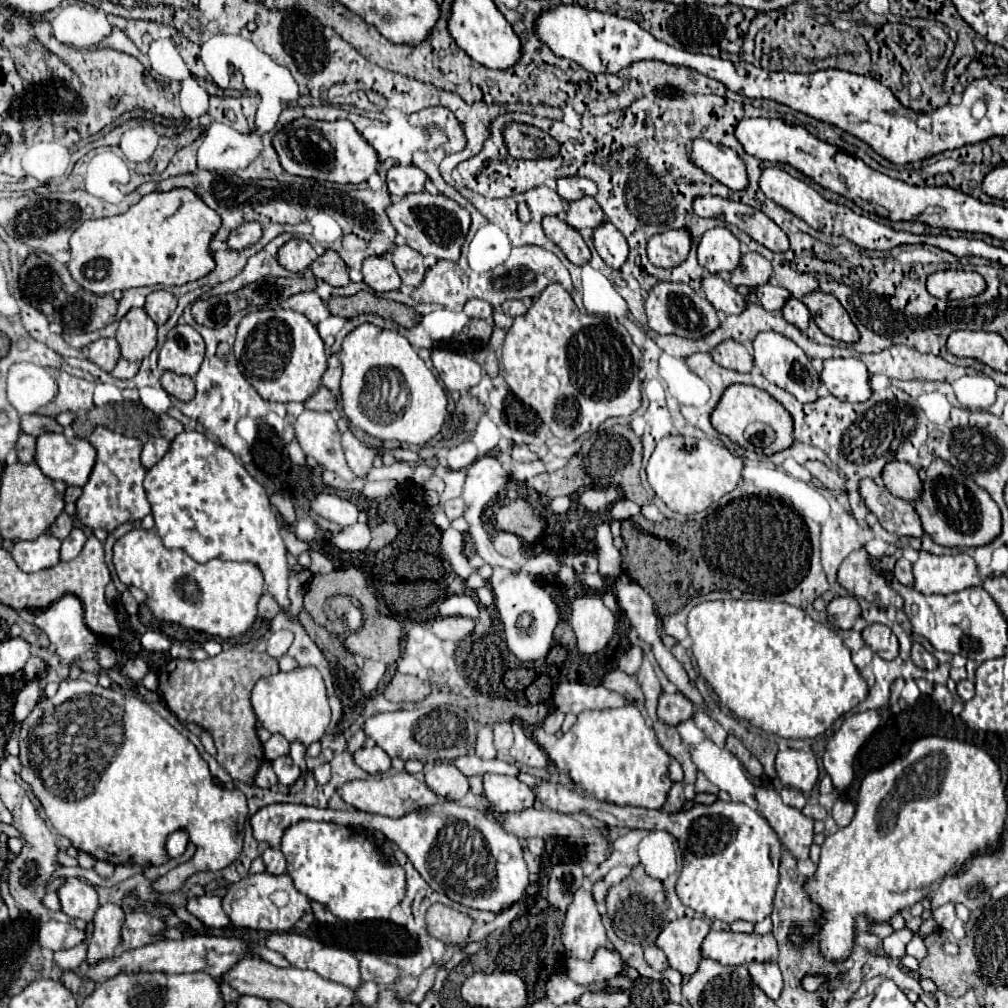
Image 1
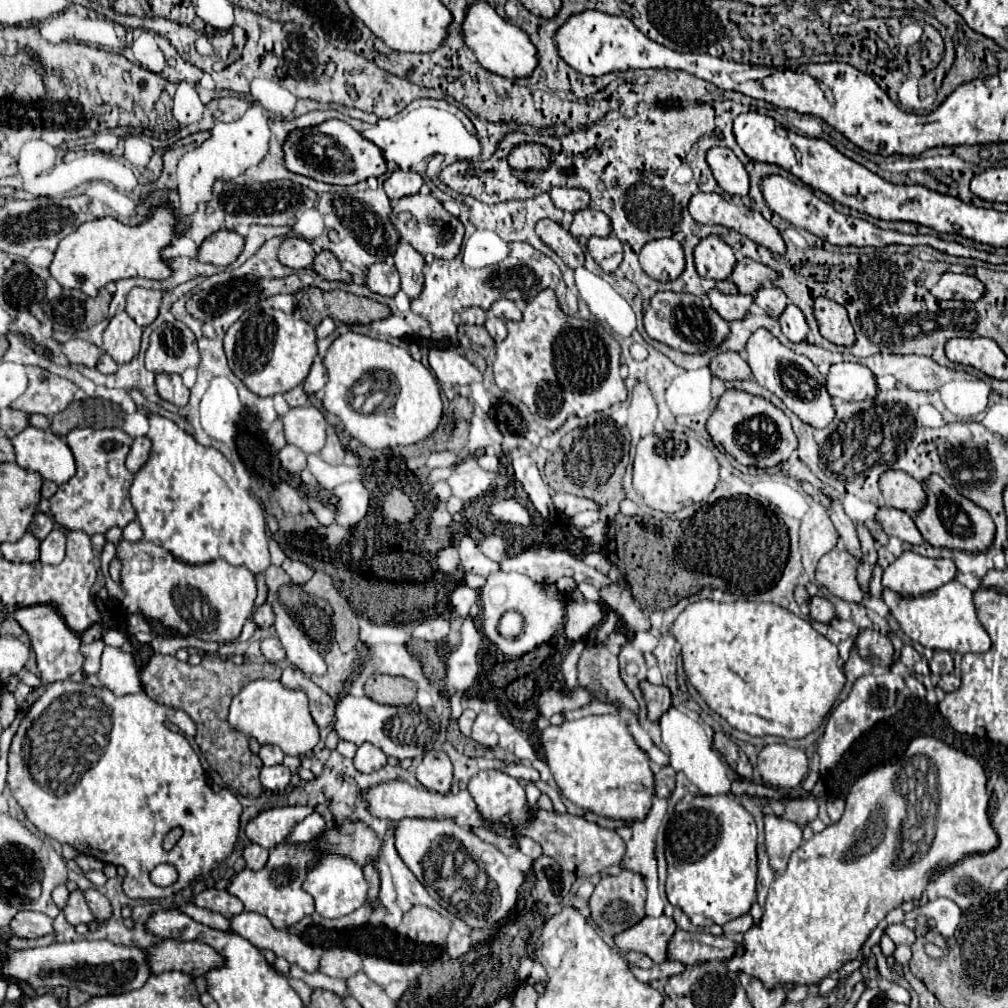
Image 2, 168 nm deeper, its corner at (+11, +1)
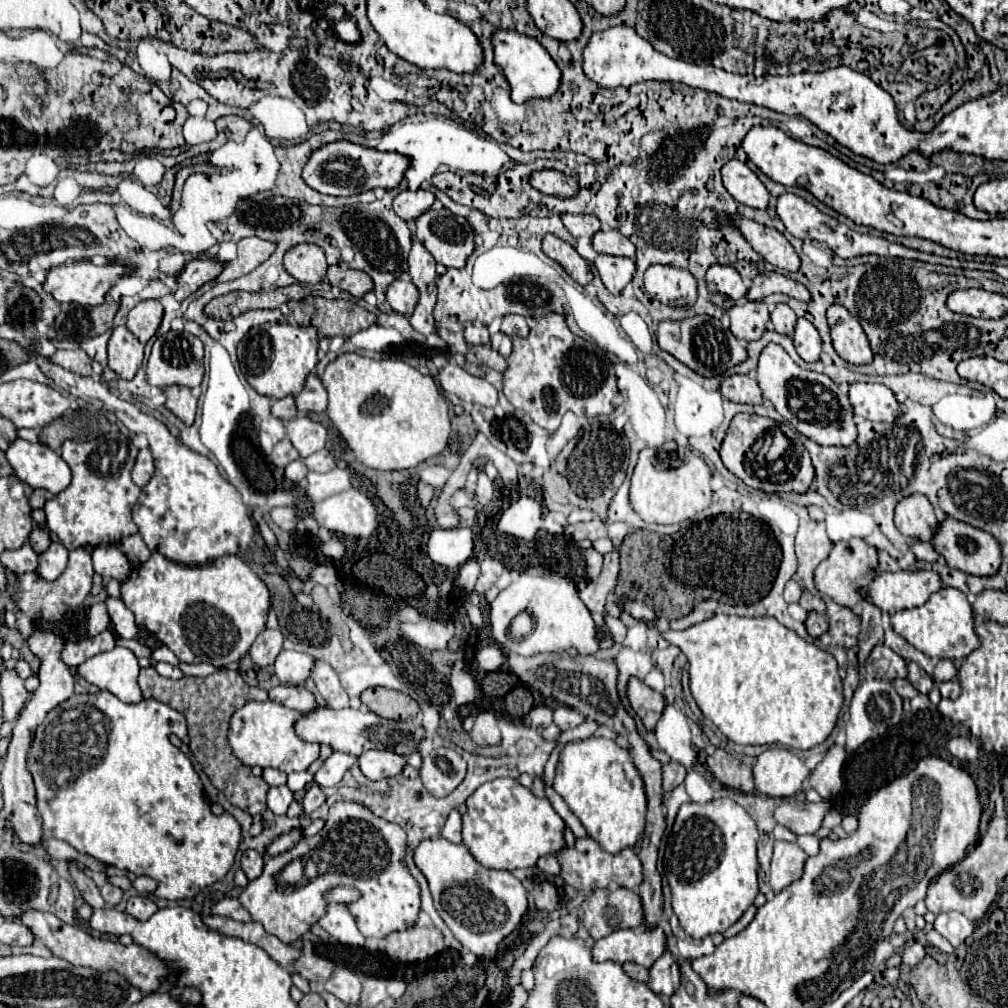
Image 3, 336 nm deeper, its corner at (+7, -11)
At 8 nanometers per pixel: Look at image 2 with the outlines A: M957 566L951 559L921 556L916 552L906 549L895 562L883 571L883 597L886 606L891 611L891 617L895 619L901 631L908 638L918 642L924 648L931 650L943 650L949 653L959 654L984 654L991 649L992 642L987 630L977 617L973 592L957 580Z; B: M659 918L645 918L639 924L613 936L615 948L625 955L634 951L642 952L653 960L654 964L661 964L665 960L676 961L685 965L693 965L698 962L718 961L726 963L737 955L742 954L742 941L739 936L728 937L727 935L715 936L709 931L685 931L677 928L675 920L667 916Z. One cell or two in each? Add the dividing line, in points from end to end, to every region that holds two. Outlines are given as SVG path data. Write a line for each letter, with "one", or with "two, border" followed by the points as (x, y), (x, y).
A: two, border (956, 579), (917, 596), (906, 596), (888, 587), (883, 587)
B: two, border (678, 928), (668, 942), (668, 959)

